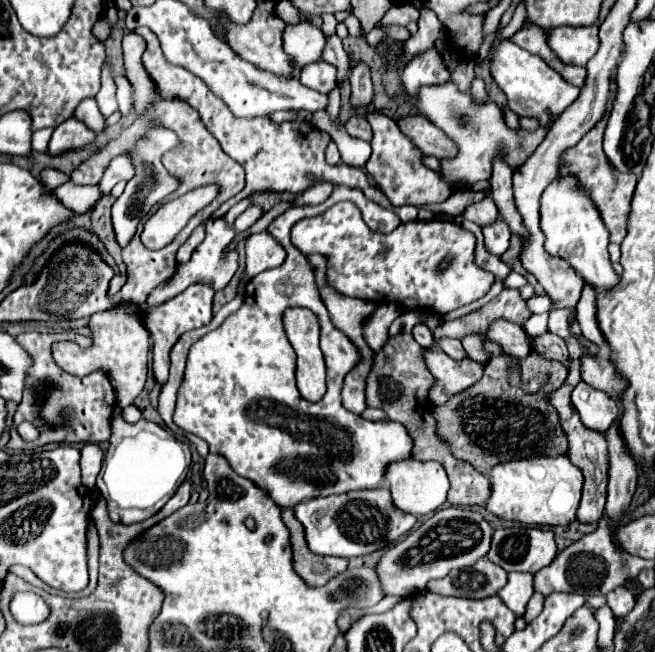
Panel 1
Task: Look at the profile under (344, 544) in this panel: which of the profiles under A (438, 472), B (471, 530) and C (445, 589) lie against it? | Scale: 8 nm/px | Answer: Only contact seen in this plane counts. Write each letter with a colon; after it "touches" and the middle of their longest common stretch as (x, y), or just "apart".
A: touches (398, 507)
B: touches (407, 534)
C: apart

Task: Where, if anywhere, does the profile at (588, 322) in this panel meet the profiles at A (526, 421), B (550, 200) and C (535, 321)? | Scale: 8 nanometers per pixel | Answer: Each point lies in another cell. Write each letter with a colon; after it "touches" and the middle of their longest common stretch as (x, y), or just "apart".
A: apart
B: touches (591, 287)
C: apart

